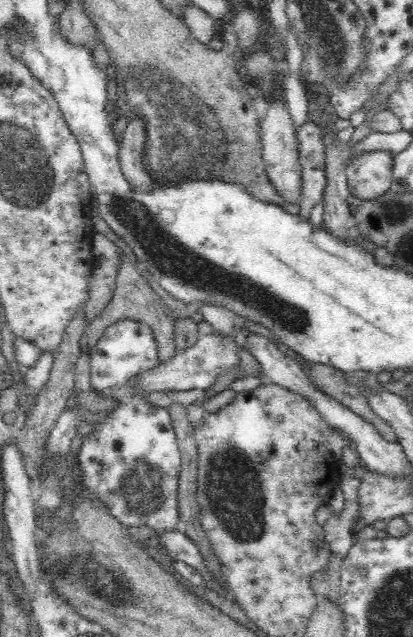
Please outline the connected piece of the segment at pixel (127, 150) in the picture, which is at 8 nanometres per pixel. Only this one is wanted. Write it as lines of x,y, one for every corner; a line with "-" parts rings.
139,117
128,119
122,141
119,142
119,165
124,171
131,189
137,193
146,193
152,187
150,172
144,167
144,145
146,144
146,126

